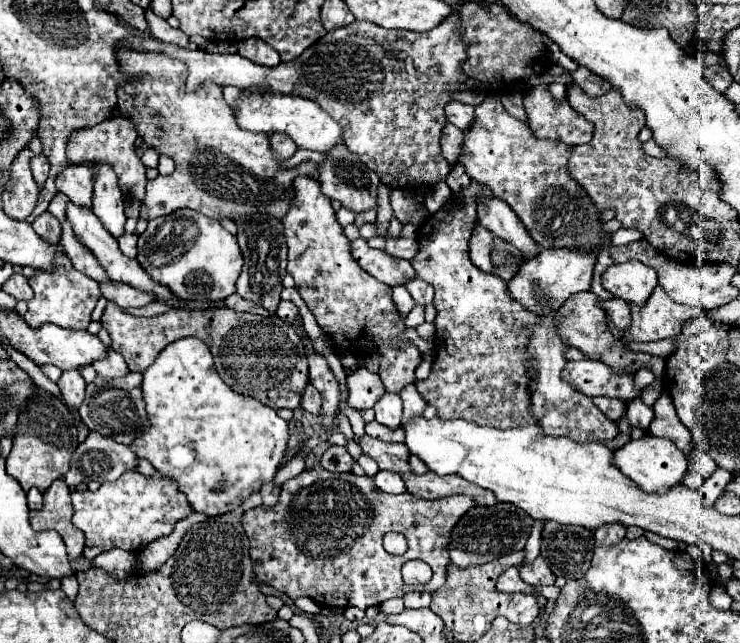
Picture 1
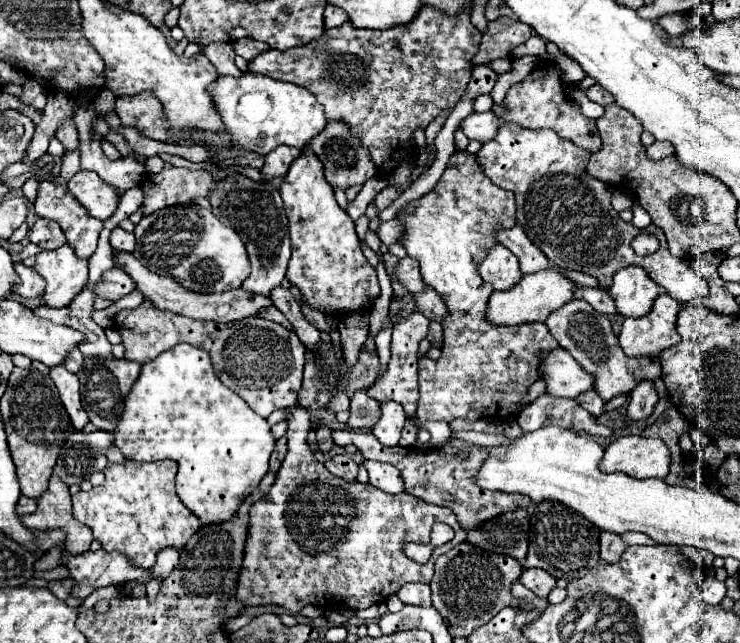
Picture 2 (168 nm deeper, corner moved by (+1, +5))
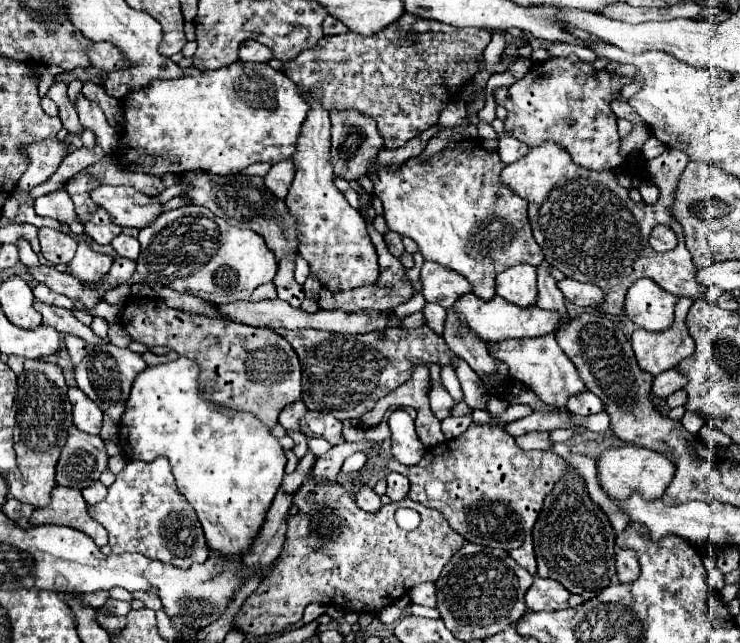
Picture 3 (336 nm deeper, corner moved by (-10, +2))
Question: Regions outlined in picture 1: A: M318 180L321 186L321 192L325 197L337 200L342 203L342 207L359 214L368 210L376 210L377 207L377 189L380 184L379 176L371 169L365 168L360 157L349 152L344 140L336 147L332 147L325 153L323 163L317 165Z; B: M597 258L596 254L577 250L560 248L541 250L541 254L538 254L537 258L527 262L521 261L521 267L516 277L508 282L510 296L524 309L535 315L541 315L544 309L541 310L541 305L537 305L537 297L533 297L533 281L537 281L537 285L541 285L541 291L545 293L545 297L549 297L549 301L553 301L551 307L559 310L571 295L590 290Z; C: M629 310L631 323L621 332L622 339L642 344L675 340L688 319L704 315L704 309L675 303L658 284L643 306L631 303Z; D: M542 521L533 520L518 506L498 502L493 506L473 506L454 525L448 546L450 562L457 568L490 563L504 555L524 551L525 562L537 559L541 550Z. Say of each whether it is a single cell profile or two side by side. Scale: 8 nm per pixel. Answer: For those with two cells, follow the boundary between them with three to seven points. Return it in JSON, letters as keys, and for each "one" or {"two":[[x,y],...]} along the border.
{"A":"one","B":"one","C":"one","D":{"two":[[536,520],[523,547],[524,550]]}}

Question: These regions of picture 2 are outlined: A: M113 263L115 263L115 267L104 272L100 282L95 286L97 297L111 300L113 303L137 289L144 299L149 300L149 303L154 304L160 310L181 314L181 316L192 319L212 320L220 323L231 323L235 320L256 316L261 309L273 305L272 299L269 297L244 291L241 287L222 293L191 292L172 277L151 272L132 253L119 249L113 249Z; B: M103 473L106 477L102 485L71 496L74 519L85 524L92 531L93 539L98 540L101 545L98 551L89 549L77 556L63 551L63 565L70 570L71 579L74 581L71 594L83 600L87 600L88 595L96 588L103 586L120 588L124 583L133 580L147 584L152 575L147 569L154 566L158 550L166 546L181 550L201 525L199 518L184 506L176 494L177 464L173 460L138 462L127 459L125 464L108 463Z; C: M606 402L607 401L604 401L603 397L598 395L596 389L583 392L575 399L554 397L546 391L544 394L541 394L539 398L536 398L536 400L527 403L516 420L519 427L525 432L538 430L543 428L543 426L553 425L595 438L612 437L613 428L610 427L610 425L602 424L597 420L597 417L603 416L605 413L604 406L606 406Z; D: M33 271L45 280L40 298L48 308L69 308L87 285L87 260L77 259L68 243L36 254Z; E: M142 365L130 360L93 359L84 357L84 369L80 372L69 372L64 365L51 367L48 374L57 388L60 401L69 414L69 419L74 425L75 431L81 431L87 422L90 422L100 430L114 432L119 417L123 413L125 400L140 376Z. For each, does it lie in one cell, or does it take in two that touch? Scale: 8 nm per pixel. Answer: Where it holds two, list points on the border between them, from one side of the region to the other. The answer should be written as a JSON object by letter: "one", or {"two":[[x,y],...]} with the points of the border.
{"A":{"two":[[115,267],[122,270],[133,281],[136,288]]},"B":{"two":[[101,549],[118,551],[133,565],[146,569]]},"C":{"two":[[575,398],[585,408],[596,417]]},"D":"one","E":{"two":[[77,373],[80,404],[89,419]]}}

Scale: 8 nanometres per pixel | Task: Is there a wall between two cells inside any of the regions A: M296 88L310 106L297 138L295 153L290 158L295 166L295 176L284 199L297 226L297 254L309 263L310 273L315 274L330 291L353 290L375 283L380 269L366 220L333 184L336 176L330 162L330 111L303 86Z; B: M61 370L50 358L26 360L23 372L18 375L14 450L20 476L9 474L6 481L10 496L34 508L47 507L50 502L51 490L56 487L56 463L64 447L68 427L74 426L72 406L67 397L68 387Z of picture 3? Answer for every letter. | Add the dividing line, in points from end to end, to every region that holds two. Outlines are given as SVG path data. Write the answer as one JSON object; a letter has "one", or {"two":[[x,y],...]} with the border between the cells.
{"A":"one","B":"one"}

